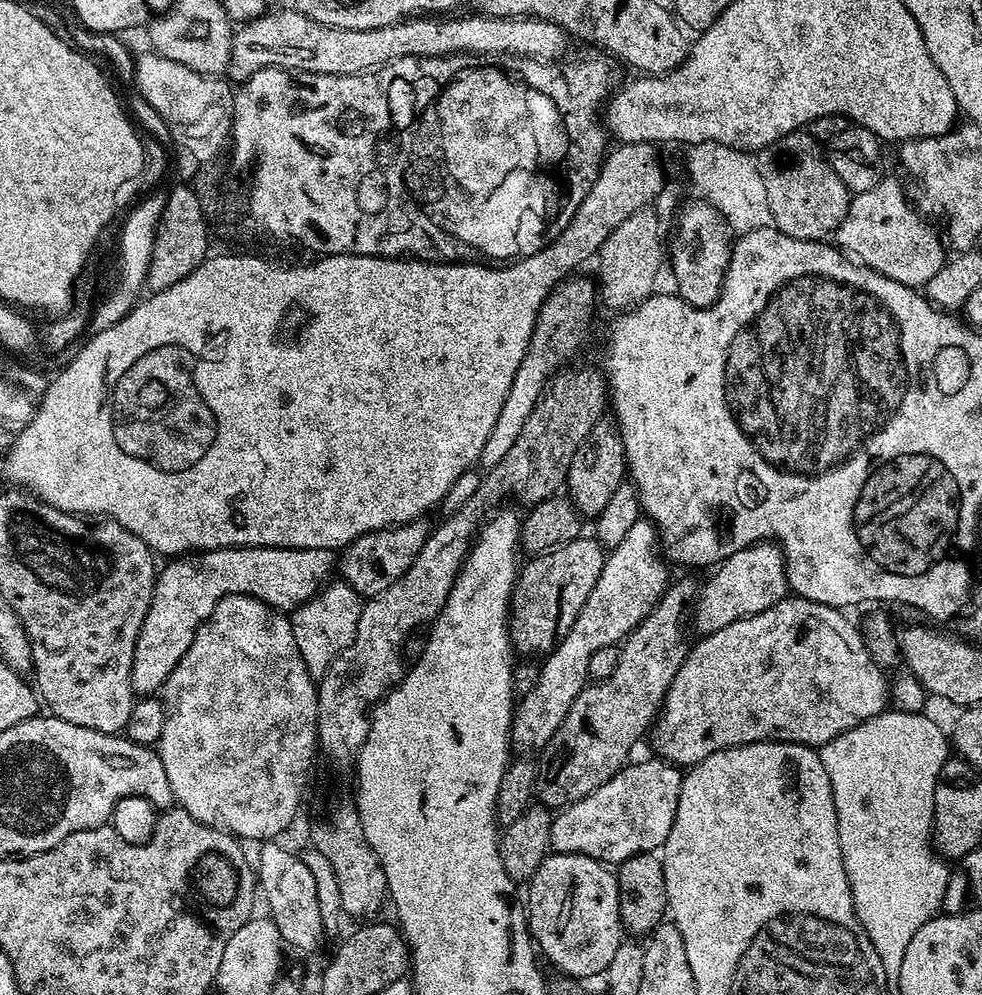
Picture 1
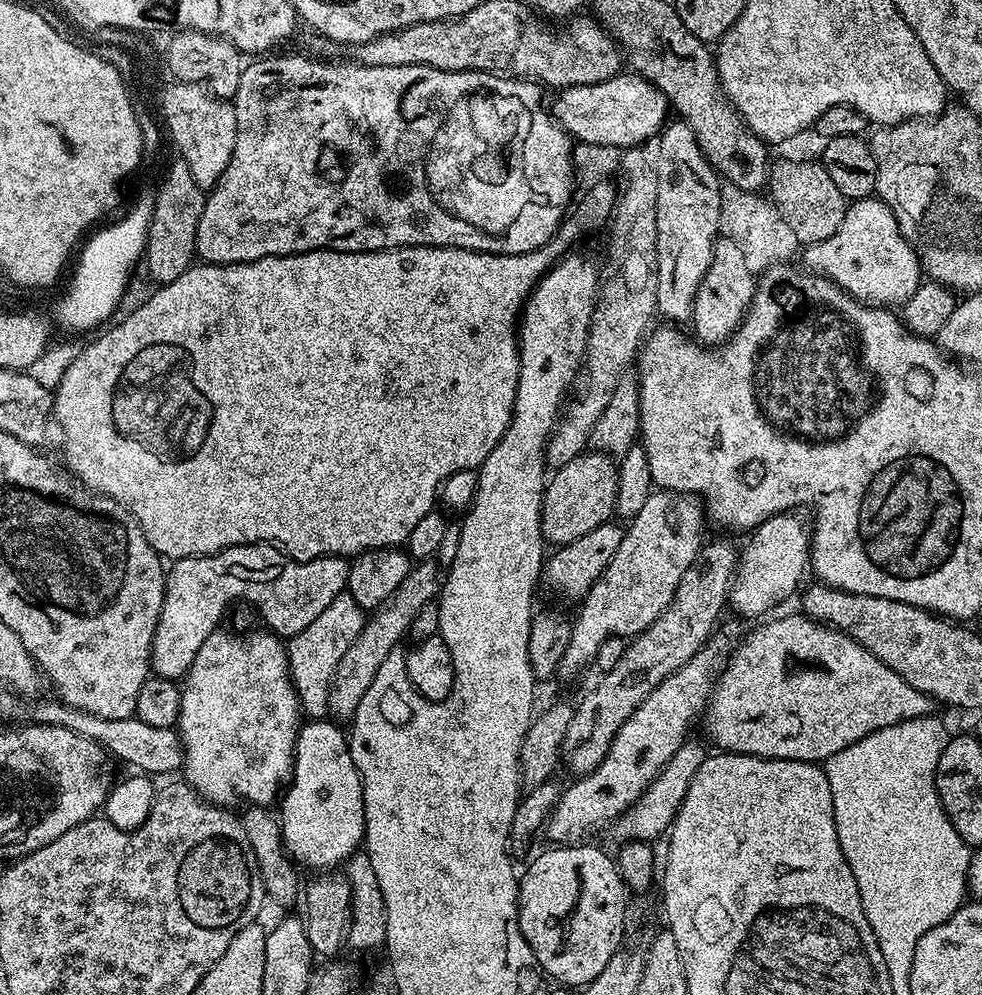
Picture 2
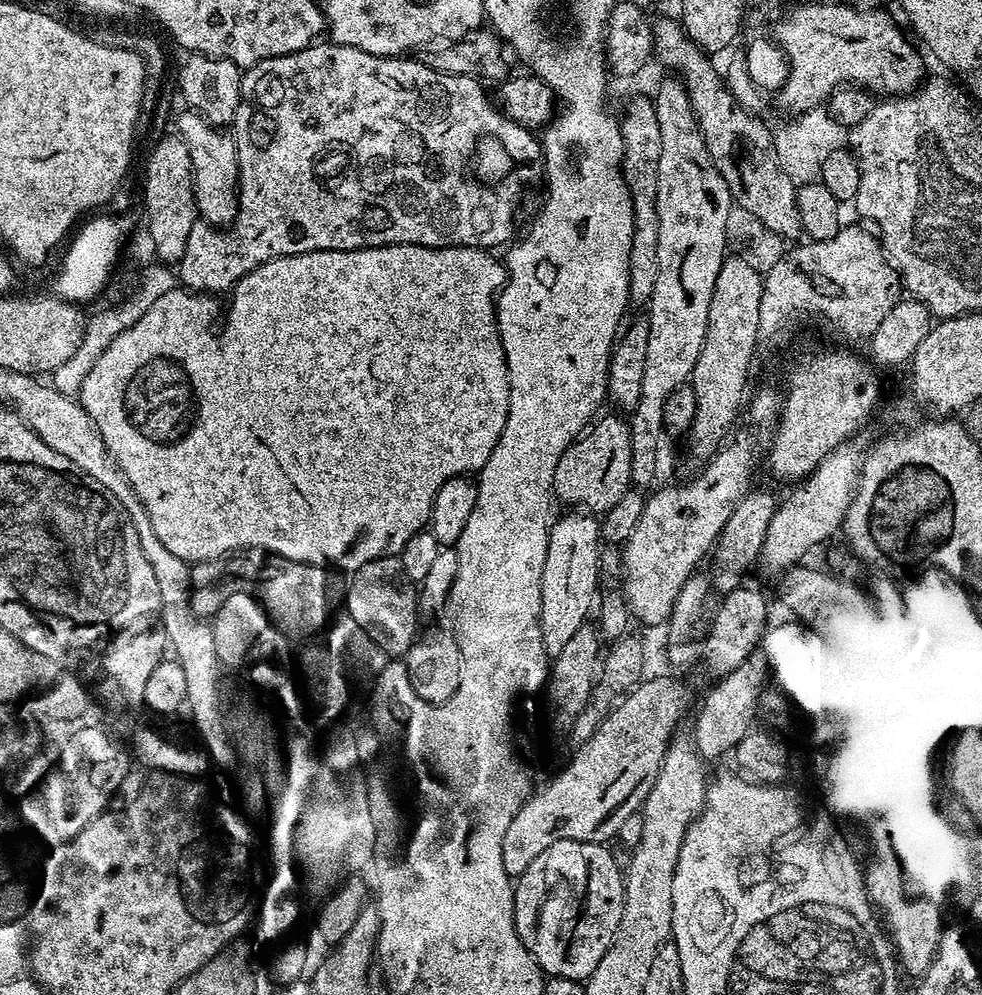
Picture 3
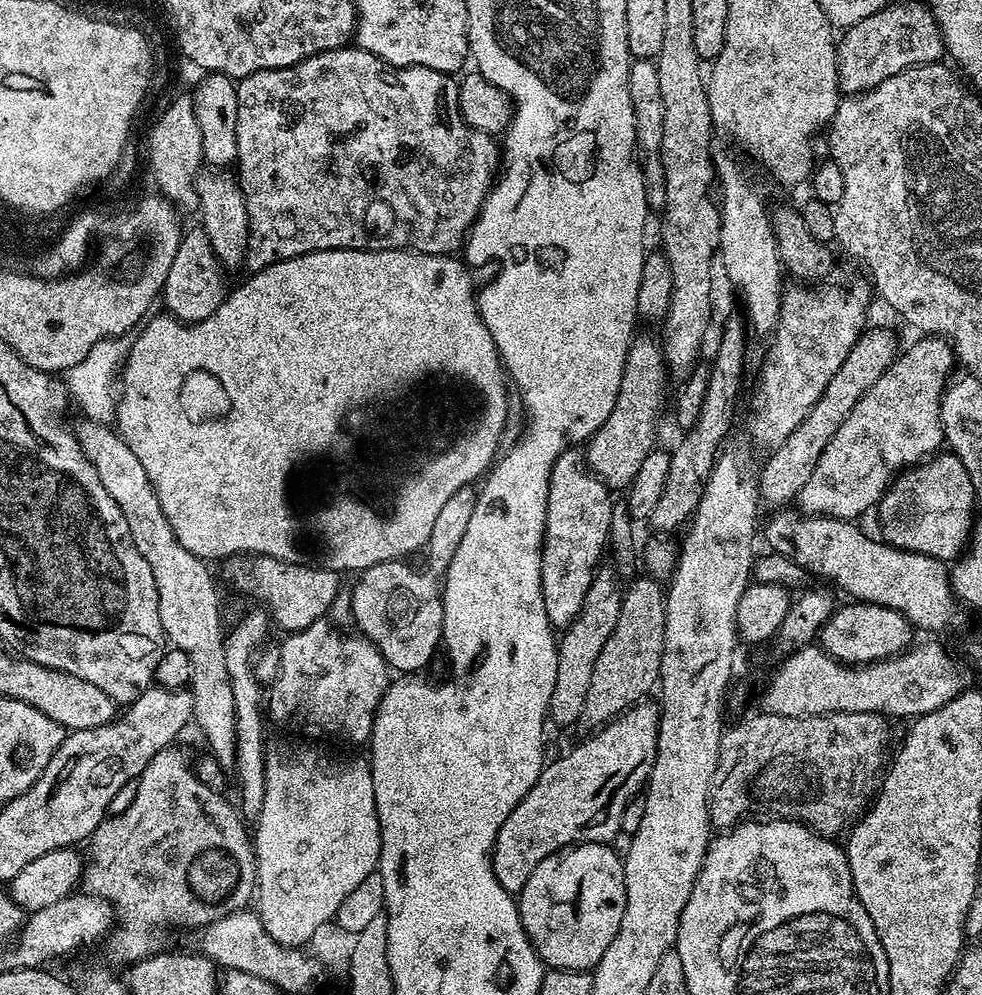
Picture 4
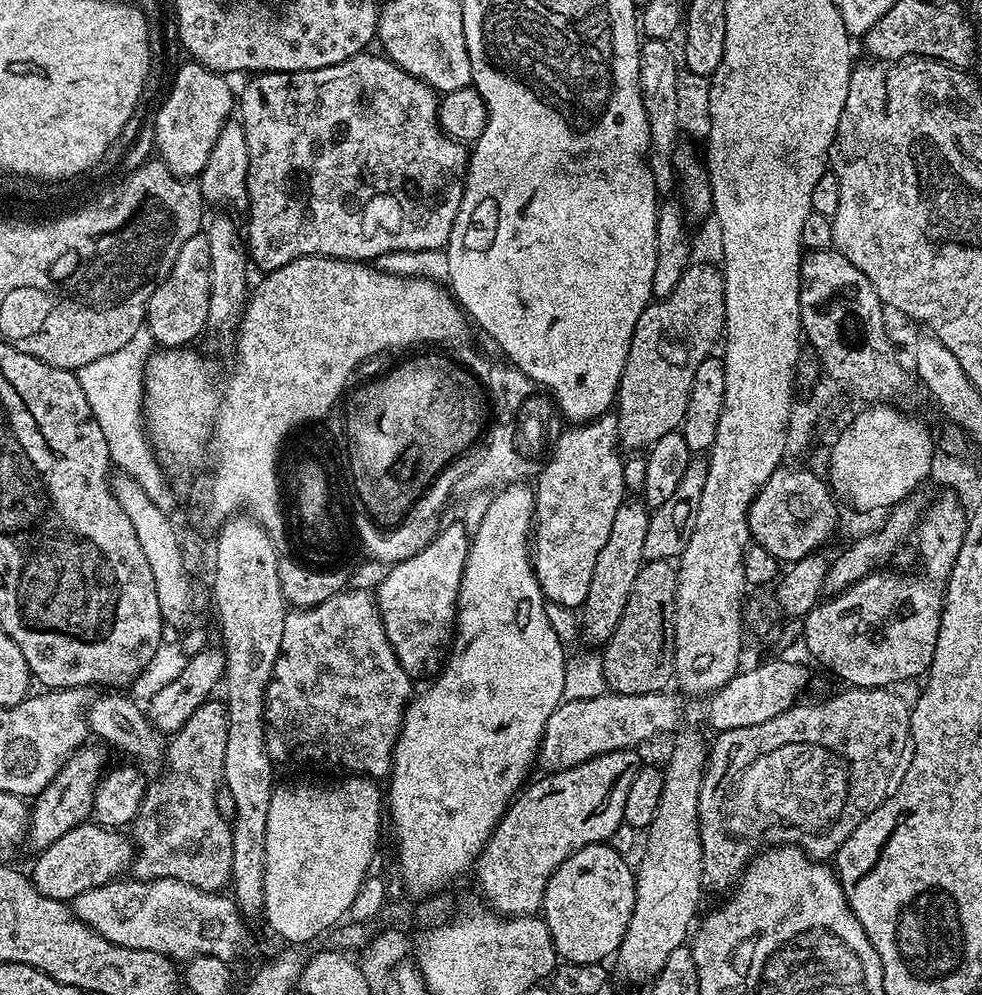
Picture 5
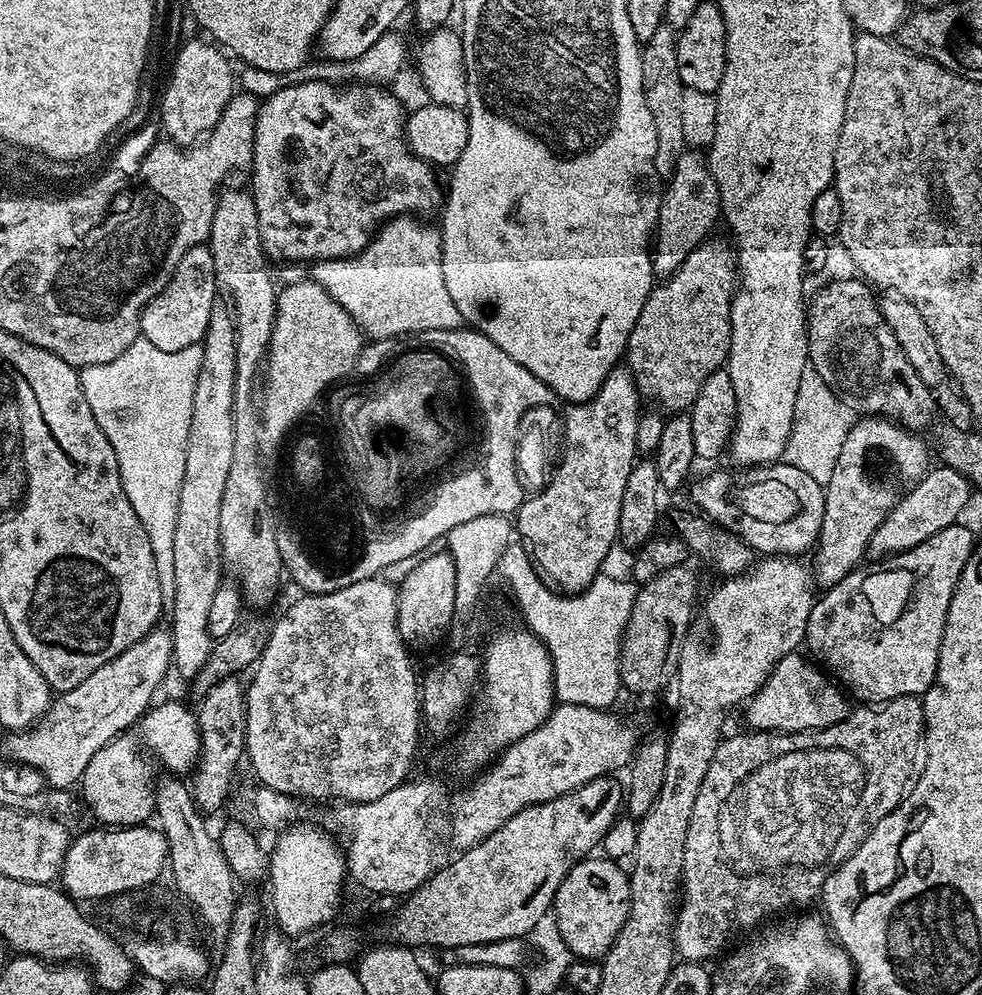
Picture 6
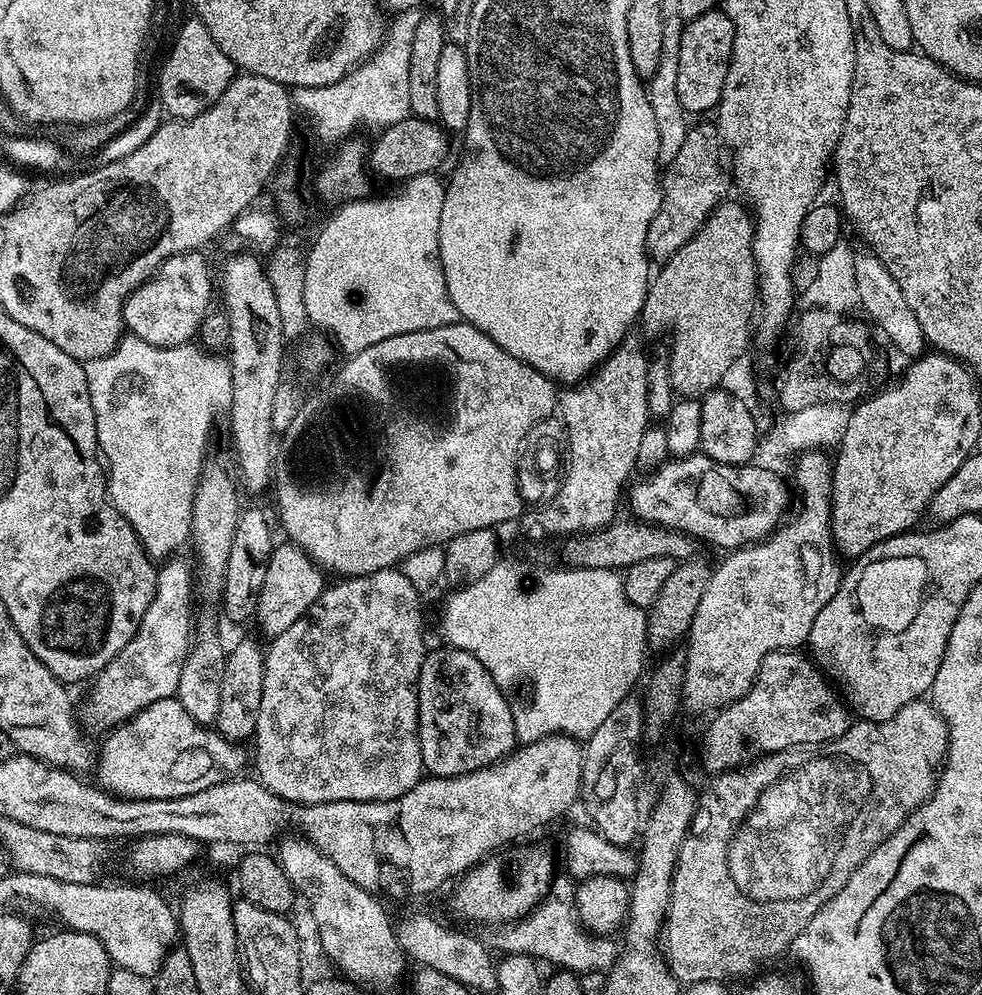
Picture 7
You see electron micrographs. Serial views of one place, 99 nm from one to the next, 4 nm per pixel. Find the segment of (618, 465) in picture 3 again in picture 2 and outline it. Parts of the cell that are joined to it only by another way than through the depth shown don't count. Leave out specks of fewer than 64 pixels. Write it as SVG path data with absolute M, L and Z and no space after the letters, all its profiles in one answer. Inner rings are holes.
M585 450L576 456L566 466L555 469L551 473L544 489L544 497L540 503L540 530L549 545L559 546L569 544L582 534L590 534L598 526L609 523L616 510L616 495L618 494L618 464L613 457L599 450Z

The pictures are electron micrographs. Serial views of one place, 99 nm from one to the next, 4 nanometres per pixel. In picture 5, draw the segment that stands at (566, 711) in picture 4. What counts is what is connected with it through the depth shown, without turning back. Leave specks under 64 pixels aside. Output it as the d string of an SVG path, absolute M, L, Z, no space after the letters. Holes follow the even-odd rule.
M625 498L618 506L618 514L614 514L614 522L610 526L610 538L606 538L606 546L602 546L602 554L598 554L598 562L594 562L594 575L590 577L590 590L586 590L586 602L582 605L582 640L588 646L603 646L614 634L618 622L622 618L622 610L626 610L626 598L630 598L630 586L634 586L634 578L638 578L638 570L645 563L642 542L646 538L650 509L643 499Z

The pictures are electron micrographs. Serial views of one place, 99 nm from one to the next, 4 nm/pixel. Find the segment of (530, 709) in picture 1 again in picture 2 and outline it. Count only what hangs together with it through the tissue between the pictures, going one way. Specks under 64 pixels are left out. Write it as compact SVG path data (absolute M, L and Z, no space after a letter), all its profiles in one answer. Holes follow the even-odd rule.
M652 491L642 510L627 521L622 546L614 550L604 575L593 580L592 589L582 598L580 613L572 620L570 646L562 654L561 677L576 676L587 664L591 665L598 646L606 638L635 638L664 613L674 598L674 590L678 590L678 582L682 582L682 574L697 563L705 539L704 524L706 513L697 497L683 492Z

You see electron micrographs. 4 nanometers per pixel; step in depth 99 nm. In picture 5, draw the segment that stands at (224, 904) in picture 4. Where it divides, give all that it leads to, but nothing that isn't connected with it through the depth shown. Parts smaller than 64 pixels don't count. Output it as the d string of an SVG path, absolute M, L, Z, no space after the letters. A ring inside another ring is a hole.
M210 698L202 706L198 706L198 710L190 714L190 718L186 718L186 726L177 730L166 744L168 773L145 787L142 806L130 825L130 836L134 841L134 859L130 872L135 879L177 879L178 882L189 883L198 890L214 893L229 887L234 862L232 826L219 816L215 806L215 794L224 779L228 709L217 700Z

